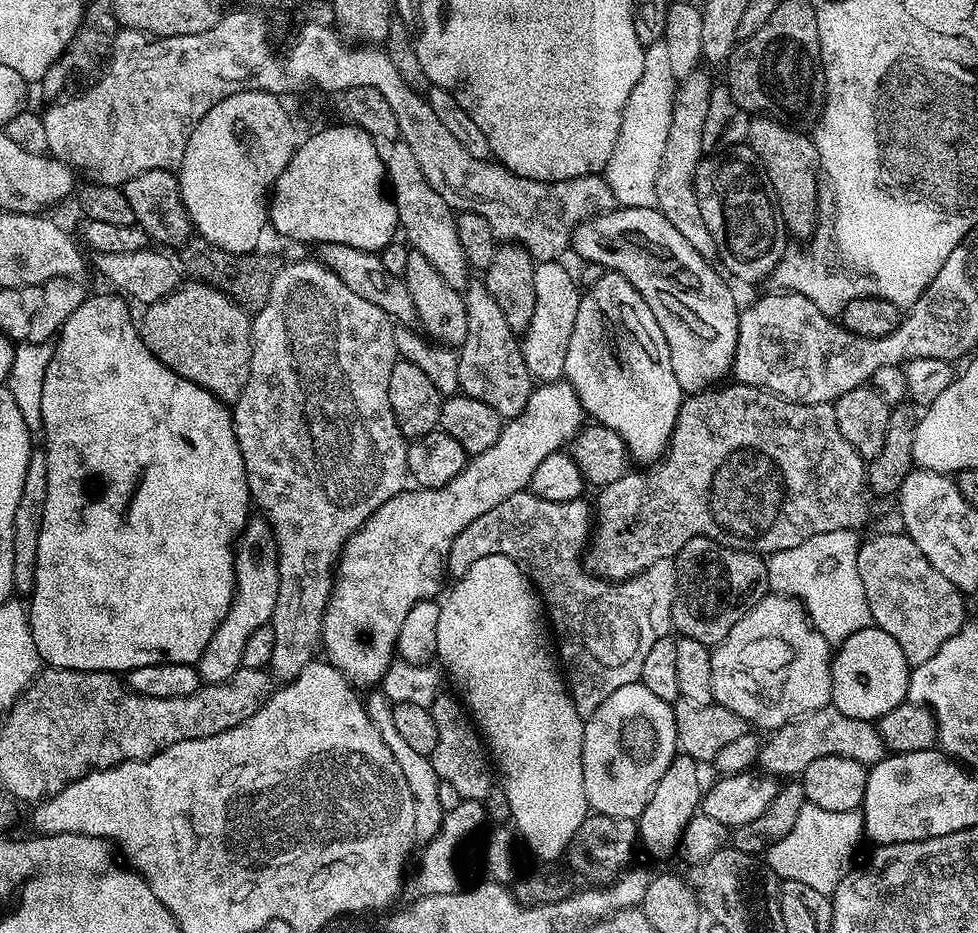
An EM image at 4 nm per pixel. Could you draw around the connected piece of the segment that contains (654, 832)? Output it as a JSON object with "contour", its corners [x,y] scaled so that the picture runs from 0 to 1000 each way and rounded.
{"contour":[[[692,808],[685,821],[681,821],[677,834],[673,834],[673,840],[661,860],[661,868],[656,868],[652,876],[652,900],[655,906],[663,908],[665,916],[683,917],[694,910],[695,895],[716,864],[716,823],[717,820],[710,812]]]}

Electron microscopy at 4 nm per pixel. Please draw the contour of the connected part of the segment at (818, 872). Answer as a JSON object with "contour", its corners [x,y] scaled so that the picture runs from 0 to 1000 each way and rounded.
{"contour":[[[823,860],[808,894],[785,910],[783,925],[799,944],[821,945],[832,954],[850,958],[861,941],[871,934],[875,908],[883,899],[882,869],[840,868],[840,864]]]}

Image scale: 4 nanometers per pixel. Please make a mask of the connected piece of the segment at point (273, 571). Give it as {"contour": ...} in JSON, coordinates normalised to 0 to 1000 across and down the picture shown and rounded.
{"contour":[[[269,555],[255,556],[245,571],[239,591],[239,620],[241,631],[237,638],[235,654],[231,662],[219,675],[219,684],[207,697],[202,708],[204,728],[209,733],[231,733],[247,715],[247,697],[256,688],[256,680],[268,671],[277,669],[280,645],[284,645],[284,585],[274,558]]]}

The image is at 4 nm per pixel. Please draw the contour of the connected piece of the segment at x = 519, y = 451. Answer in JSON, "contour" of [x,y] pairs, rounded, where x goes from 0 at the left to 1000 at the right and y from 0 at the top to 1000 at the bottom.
{"contour":[[[580,406],[553,411],[545,415],[534,444],[522,447],[512,458],[509,474],[505,474],[501,482],[493,482],[493,487],[482,490],[468,512],[456,517],[456,521],[451,523],[421,521],[391,538],[391,542],[382,547],[379,555],[353,581],[348,600],[342,610],[339,636],[331,655],[327,676],[329,699],[335,711],[365,734],[388,734],[406,702],[407,675],[411,675],[411,666],[415,658],[419,658],[419,650],[433,643],[446,643],[451,638],[464,577],[468,577],[468,572],[472,572],[472,568],[476,568],[476,564],[481,564],[485,555],[493,555],[497,547],[505,547],[509,538],[517,538],[521,529],[537,526],[543,520],[546,504],[550,504],[550,498],[558,491],[558,487],[574,483],[588,469],[598,450],[595,431]]]}

